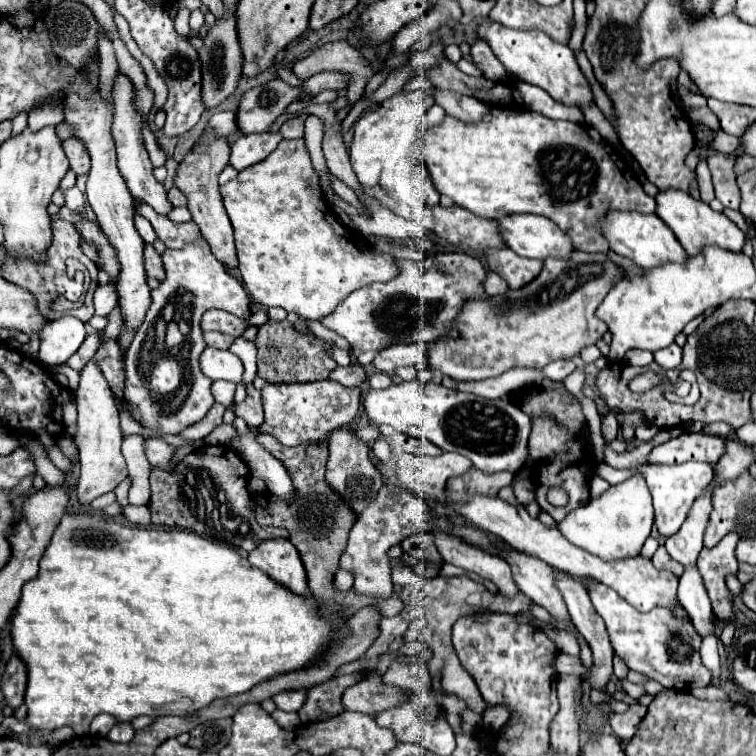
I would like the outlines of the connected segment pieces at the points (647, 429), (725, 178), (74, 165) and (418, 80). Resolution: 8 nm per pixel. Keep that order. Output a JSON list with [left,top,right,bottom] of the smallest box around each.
[[636,424,658,442],[708,152,740,210],[64,136,90,174],[402,76,432,92]]

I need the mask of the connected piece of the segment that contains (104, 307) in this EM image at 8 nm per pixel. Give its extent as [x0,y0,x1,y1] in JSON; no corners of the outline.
[94,286,118,316]

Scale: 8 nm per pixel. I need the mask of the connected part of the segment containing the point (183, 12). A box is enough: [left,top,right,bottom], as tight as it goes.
[174,8,190,36]

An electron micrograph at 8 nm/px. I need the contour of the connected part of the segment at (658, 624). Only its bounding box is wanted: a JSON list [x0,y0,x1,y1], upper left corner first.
[586,583,712,690]

